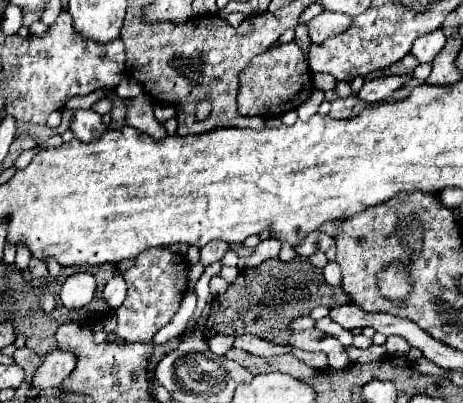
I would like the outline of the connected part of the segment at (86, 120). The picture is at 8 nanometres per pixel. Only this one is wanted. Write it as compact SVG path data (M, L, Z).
M74 110L74 118L70 124L74 136L82 142L96 140L106 128L102 126L102 116L94 110Z

